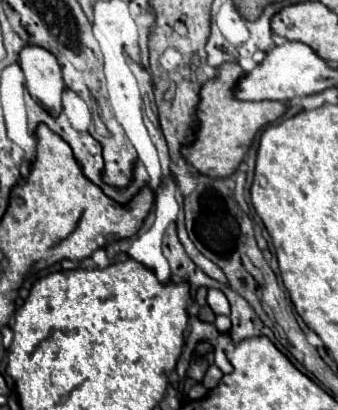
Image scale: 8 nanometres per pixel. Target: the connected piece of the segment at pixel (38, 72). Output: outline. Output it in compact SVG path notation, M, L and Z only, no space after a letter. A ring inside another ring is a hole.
M26 45L20 51L18 63L26 77L26 89L32 99L42 107L50 109L50 115L58 115L62 111L62 71L56 57L38 45Z

